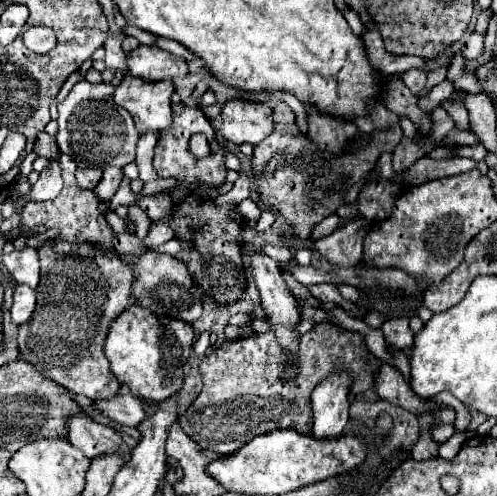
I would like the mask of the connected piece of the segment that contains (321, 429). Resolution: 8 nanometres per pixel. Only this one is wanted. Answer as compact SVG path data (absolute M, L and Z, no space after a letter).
M346 371L332 373L332 377L322 379L314 393L312 393L312 407L314 407L314 429L312 435L318 439L328 439L328 437L340 437L346 423L348 423L348 401L350 395L350 375Z

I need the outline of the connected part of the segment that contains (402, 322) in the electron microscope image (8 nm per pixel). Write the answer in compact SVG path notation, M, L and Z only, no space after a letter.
M400 317L400 319L390 319L386 321L382 327L384 339L386 339L386 347L394 347L396 351L400 349L408 349L412 345L412 337L414 333L408 327L408 317Z

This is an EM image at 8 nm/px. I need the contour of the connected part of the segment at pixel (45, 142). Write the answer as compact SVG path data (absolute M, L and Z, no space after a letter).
M40 133L40 135L38 135L38 141L34 143L34 151L36 151L38 155L46 157L46 159L60 155L60 149L58 149L58 145L56 145L56 139L50 137L48 133Z

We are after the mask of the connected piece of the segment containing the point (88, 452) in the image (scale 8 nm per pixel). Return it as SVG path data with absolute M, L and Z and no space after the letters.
M76 415L70 419L68 441L90 459L100 455L110 455L110 453L122 453L126 457L124 463L130 461L130 447L120 437L120 433L84 415Z

